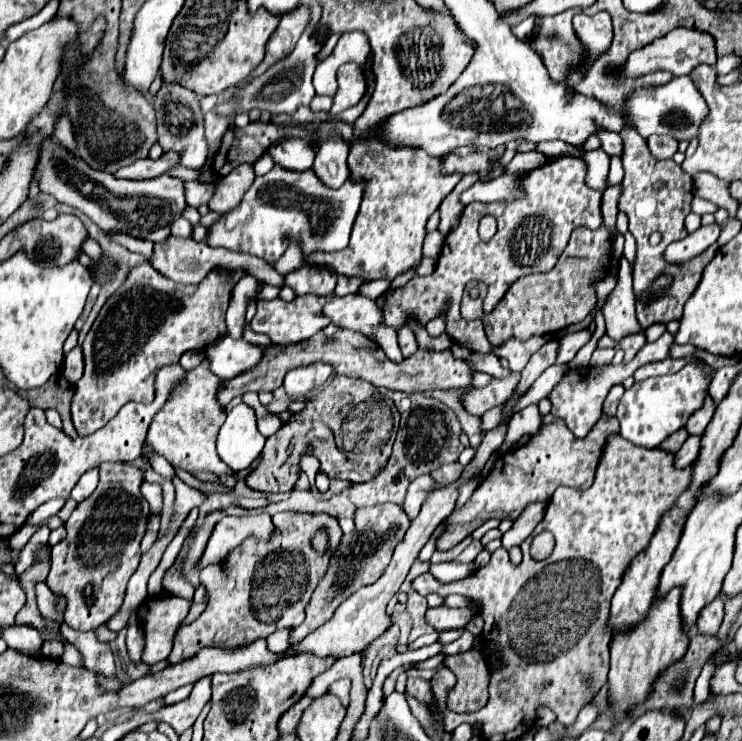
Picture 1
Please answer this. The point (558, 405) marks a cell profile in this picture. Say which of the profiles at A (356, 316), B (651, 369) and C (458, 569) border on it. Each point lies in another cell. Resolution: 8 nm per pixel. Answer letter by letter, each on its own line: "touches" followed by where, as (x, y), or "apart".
A: apart
B: touches (648, 363)
C: apart

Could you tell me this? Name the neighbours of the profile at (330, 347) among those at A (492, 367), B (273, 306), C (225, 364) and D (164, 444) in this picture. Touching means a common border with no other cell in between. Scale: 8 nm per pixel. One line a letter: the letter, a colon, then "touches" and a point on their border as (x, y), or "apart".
A: touches (469, 365)
B: touches (298, 341)
C: touches (246, 369)
D: touches (215, 396)

